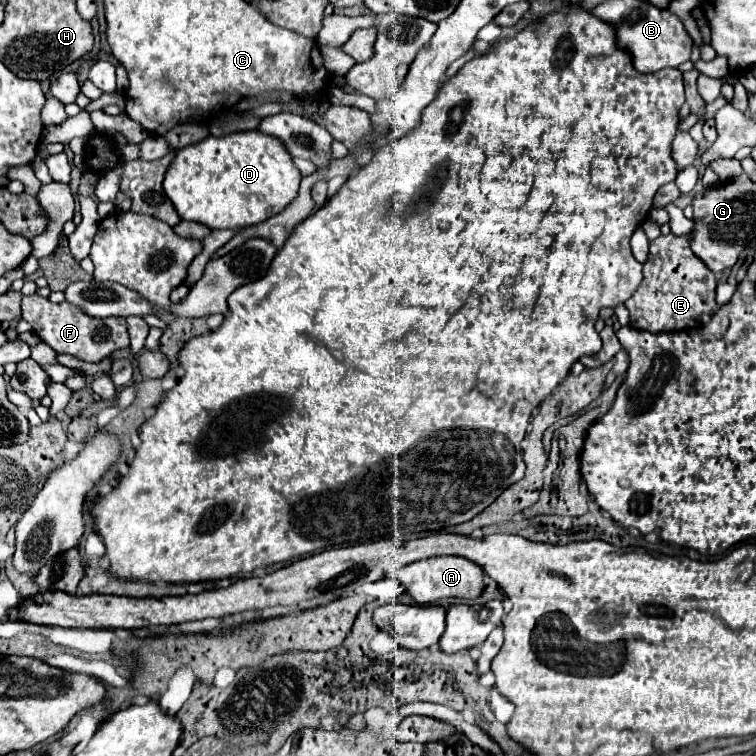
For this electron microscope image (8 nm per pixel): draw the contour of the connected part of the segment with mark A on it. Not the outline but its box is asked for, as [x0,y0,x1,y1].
[394,556,484,604]

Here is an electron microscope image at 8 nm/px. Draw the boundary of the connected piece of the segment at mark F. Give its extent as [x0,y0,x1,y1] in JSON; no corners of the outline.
[22,294,130,362]

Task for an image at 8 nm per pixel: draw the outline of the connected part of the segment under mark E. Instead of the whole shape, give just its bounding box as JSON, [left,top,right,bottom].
[626,236,718,332]

